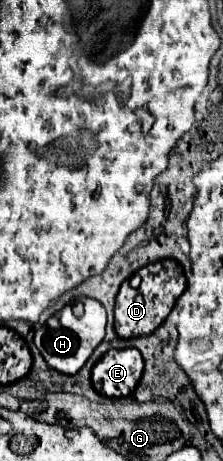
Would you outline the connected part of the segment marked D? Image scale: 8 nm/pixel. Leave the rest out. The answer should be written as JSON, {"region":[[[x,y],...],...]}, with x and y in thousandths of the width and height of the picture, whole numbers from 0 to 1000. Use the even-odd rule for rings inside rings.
{"region":[[[713,564],[659,573],[614,594],[632,599],[623,625],[596,625],[578,612],[552,612],[516,646],[516,720],[534,733],[605,733],[695,720],[758,685],[785,664],[785,651],[821,638],[839,620],[821,586],[785,564]]]}

